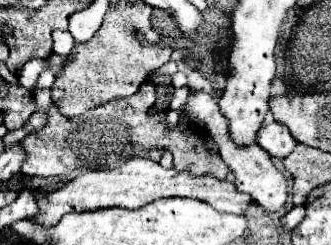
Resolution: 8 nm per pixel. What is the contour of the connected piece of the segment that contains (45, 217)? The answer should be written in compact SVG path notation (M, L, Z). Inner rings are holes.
M135 157L113 169L91 169L83 175L77 175L53 193L37 193L39 213L35 215L35 221L49 227L49 225L57 225L65 213L89 211L89 209L101 209L101 207L139 209L161 197L193 197L193 199L211 203L217 211L227 211L237 215L245 215L253 205L253 199L249 195L239 193L237 187L229 181L217 179L213 175L197 177L187 169L185 171L177 171L175 167L165 169L149 157Z

